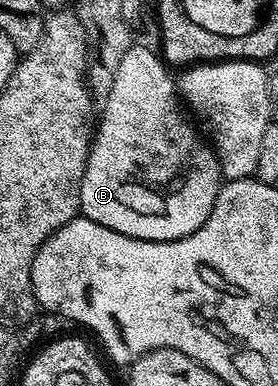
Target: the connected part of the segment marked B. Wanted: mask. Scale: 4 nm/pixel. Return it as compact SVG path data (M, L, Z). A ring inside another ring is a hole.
M132 43L129 51L125 51L125 59L121 59L121 67L117 67L113 91L109 91L107 100L101 105L103 122L100 125L98 122L91 150L87 152L79 211L93 223L108 225L113 231L133 239L176 241L197 231L197 227L209 219L209 211L213 211L213 203L224 176L214 148L204 140L194 124L191 126L183 118L180 98L173 92L172 86L171 89L167 86L172 70L162 56L152 49Z

